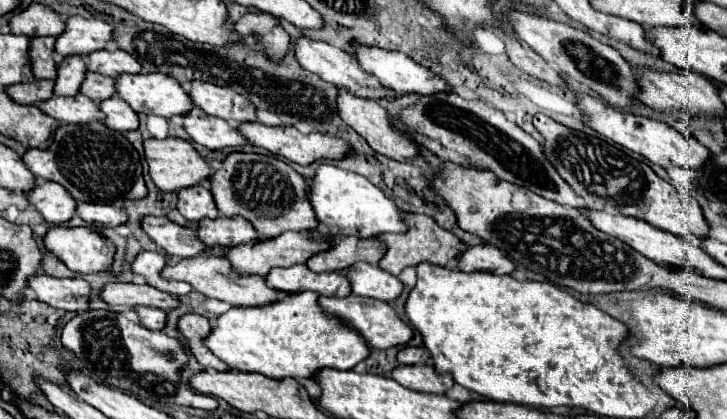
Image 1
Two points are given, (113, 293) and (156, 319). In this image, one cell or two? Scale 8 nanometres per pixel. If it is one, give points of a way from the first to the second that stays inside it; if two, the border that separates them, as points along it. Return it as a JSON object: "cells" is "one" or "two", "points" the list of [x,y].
{"cells":"two","points":[[135,309],[135,307],[138,306],[147,306],[150,308],[159,308],[160,310],[164,310],[164,312],[167,313]]}

